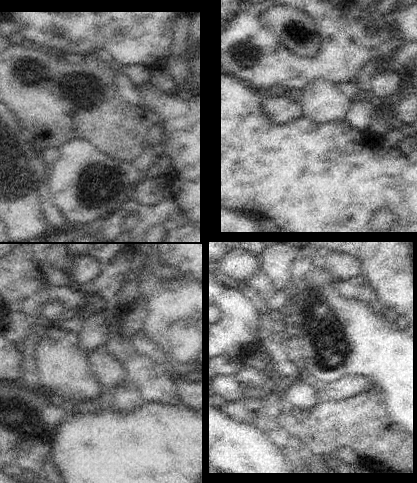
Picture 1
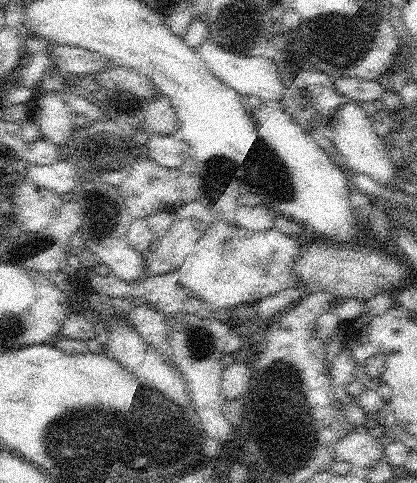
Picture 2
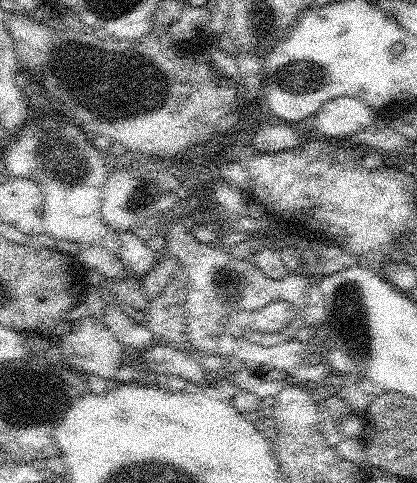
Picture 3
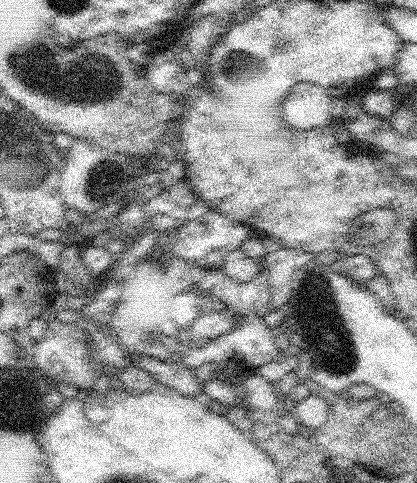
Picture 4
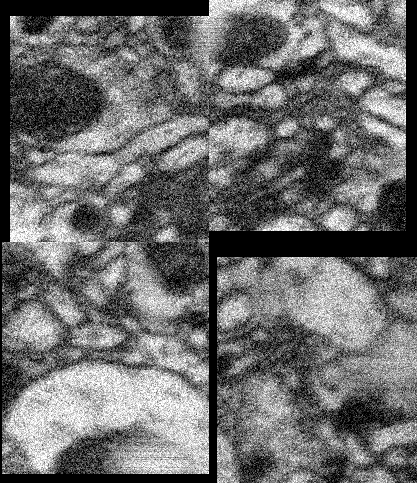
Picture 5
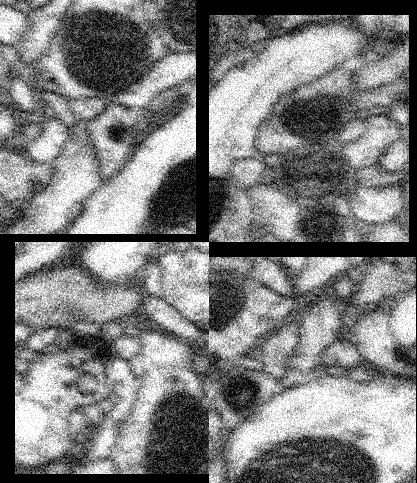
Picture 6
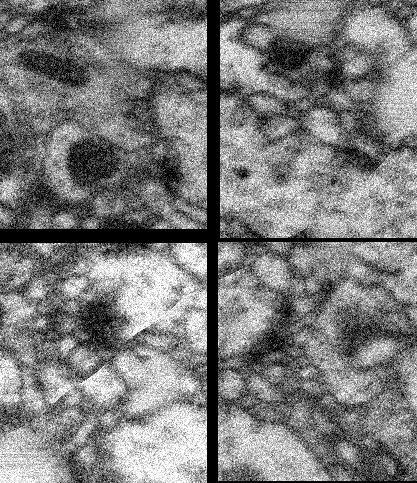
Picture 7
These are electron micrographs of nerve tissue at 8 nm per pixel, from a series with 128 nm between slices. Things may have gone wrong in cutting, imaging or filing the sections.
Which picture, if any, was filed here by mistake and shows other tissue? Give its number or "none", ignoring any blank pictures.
none

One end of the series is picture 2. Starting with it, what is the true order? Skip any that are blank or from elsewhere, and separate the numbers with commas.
2, 6, 5, 3, 4, 1, 7

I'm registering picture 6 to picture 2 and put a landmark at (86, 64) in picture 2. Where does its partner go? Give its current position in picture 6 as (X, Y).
(342, 86)

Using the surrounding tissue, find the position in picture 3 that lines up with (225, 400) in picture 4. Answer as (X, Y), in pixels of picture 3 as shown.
(257, 409)

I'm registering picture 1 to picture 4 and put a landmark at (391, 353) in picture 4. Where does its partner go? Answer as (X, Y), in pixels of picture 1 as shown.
(386, 343)

